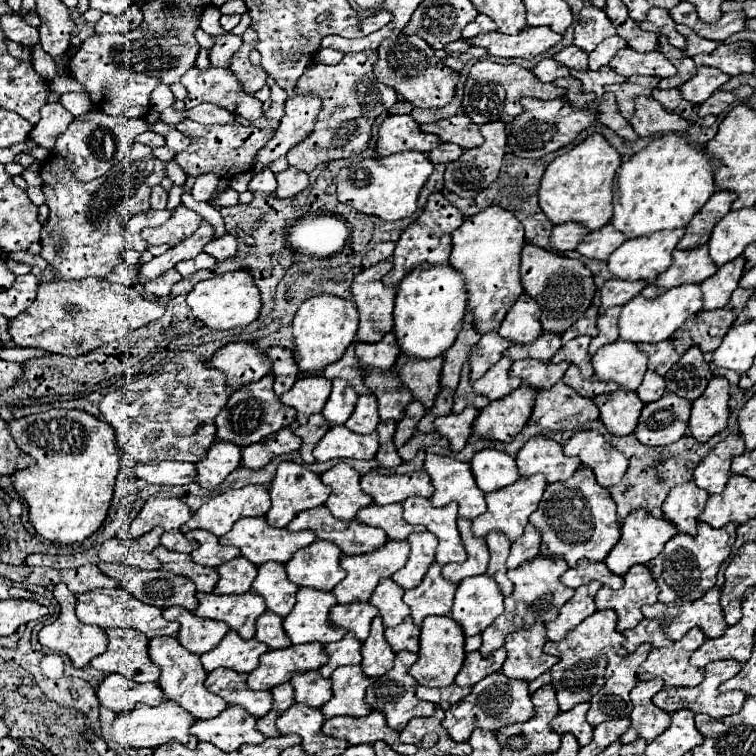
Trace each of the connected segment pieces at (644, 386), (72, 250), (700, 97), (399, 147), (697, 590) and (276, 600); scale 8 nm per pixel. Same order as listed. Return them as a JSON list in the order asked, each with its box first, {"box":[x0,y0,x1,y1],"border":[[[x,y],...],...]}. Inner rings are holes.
[{"box":[637,371,665,405],"border":[[[647,371],[643,383],[637,389],[637,395],[639,395],[639,399],[645,405],[661,399],[665,395],[665,381],[663,381],[663,377],[661,375],[655,375],[655,371]]]},{"box":[39,143,167,279],"border":[[[135,143],[125,159],[111,167],[107,175],[91,181],[77,183],[63,159],[45,159],[39,171],[43,179],[45,205],[51,215],[41,229],[41,257],[51,267],[51,279],[107,279],[113,269],[123,261],[121,253],[127,249],[125,225],[133,215],[149,211],[149,195],[167,173],[165,163],[153,157],[151,147]],[[61,247],[61,257],[55,249]]]},{"box":[679,67,729,105],"border":[[[697,67],[697,73],[693,79],[689,79],[687,83],[683,83],[679,87],[683,99],[701,105],[705,103],[717,89],[721,89],[723,83],[729,81],[729,75],[723,75],[719,69],[715,67]]]},{"box":[377,115,441,157],"border":[[[389,115],[379,127],[377,153],[389,157],[403,151],[433,151],[441,141],[435,135],[423,133],[411,115]]]},{"box":[647,523,735,603],"border":[[[707,523],[699,525],[697,537],[691,535],[675,535],[665,543],[665,549],[647,563],[653,579],[657,581],[661,593],[661,603],[673,603],[673,601],[695,601],[701,599],[713,585],[719,571],[719,565],[729,557],[731,547],[735,543],[735,525],[729,523],[723,529],[713,529]]]},{"box":[251,561,297,617],"border":[[[271,561],[271,563],[263,563],[259,567],[259,573],[251,585],[251,591],[265,599],[267,611],[271,611],[279,617],[287,617],[295,605],[297,585],[289,583],[285,565]]]}]

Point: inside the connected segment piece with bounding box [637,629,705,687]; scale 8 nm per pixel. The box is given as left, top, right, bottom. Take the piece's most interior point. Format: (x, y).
(671, 664)

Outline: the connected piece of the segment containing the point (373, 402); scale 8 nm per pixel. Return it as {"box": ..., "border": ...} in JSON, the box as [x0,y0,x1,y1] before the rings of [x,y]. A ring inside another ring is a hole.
{"box":[345,395,381,435],"border":[[[363,395],[357,399],[357,405],[355,405],[351,417],[347,419],[345,427],[351,429],[353,433],[369,435],[377,429],[379,421],[381,419],[377,415],[377,399],[373,395]]]}

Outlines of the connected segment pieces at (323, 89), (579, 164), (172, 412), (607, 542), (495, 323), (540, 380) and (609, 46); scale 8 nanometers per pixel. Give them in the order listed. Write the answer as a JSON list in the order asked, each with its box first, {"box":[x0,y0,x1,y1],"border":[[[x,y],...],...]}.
[{"box":[287,51,391,173],"border":[[[361,51],[347,53],[341,63],[329,67],[323,63],[315,63],[309,71],[305,71],[299,81],[299,91],[315,91],[323,99],[323,109],[315,123],[315,131],[309,139],[301,141],[287,153],[287,161],[291,167],[299,171],[311,173],[317,165],[353,157],[367,149],[371,139],[373,121],[387,111],[387,103],[391,103],[391,87],[379,83],[373,75],[373,63],[377,61],[377,51]]]},{"box":[539,133,621,231],"border":[[[595,133],[575,145],[571,151],[553,159],[545,169],[539,187],[539,207],[553,225],[575,221],[585,229],[595,231],[607,225],[613,213],[613,177],[621,165],[621,155],[605,141],[603,135]]]},{"box":[101,351,227,463],"border":[[[183,351],[175,355],[169,363],[165,363],[157,373],[143,377],[141,381],[135,381],[131,385],[125,385],[121,389],[109,391],[101,403],[101,415],[105,421],[115,429],[117,433],[117,447],[123,453],[129,453],[135,457],[139,463],[153,463],[153,461],[163,461],[163,459],[173,459],[173,461],[189,461],[189,463],[199,463],[211,443],[215,441],[215,417],[227,403],[227,387],[225,387],[225,377],[209,369],[207,363],[199,361],[195,353]]]},{"box":[507,469,619,569],"border":[[[577,469],[567,481],[563,483],[551,483],[543,499],[539,501],[537,511],[529,519],[531,525],[525,527],[523,537],[519,537],[511,545],[511,553],[507,557],[507,569],[515,569],[525,561],[531,561],[539,555],[539,543],[541,543],[541,555],[545,557],[561,557],[567,561],[569,567],[577,567],[581,559],[589,561],[603,561],[611,547],[619,541],[619,523],[615,513],[615,501],[611,499],[609,491],[603,489],[591,469]]]},{"box":[449,207,523,335],"border":[[[489,207],[473,217],[467,217],[453,233],[453,251],[449,263],[465,277],[469,295],[467,311],[473,313],[473,327],[479,331],[479,335],[485,335],[487,331],[499,331],[507,311],[515,305],[519,295],[523,295],[519,271],[523,245],[523,225],[511,211],[501,207]]]},{"box":[511,359,569,391],"border":[[[521,359],[511,365],[511,375],[517,375],[523,385],[529,385],[537,391],[551,389],[567,371],[569,363],[541,363],[535,359]]]},{"box":[589,35,627,71],"border":[[[617,35],[605,39],[603,43],[599,43],[599,45],[595,47],[595,51],[589,53],[589,69],[591,69],[591,71],[597,71],[599,67],[607,65],[607,63],[611,61],[611,57],[613,57],[619,49],[623,49],[623,47],[627,47],[627,41],[621,39],[621,37],[617,37]]]}]

